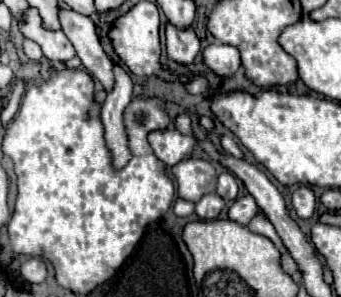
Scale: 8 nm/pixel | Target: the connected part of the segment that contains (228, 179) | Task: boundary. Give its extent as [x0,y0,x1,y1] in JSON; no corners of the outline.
[217,172,237,200]

